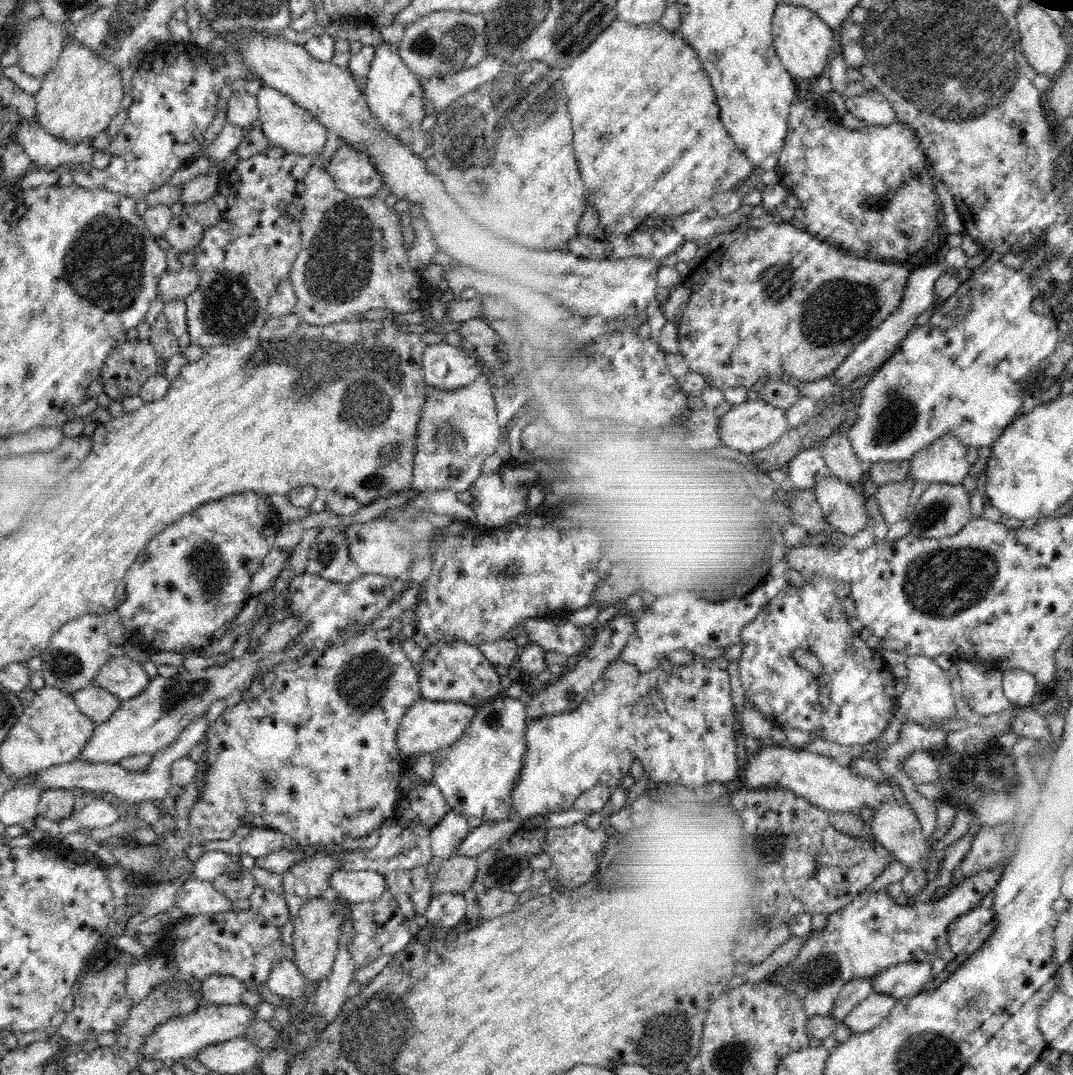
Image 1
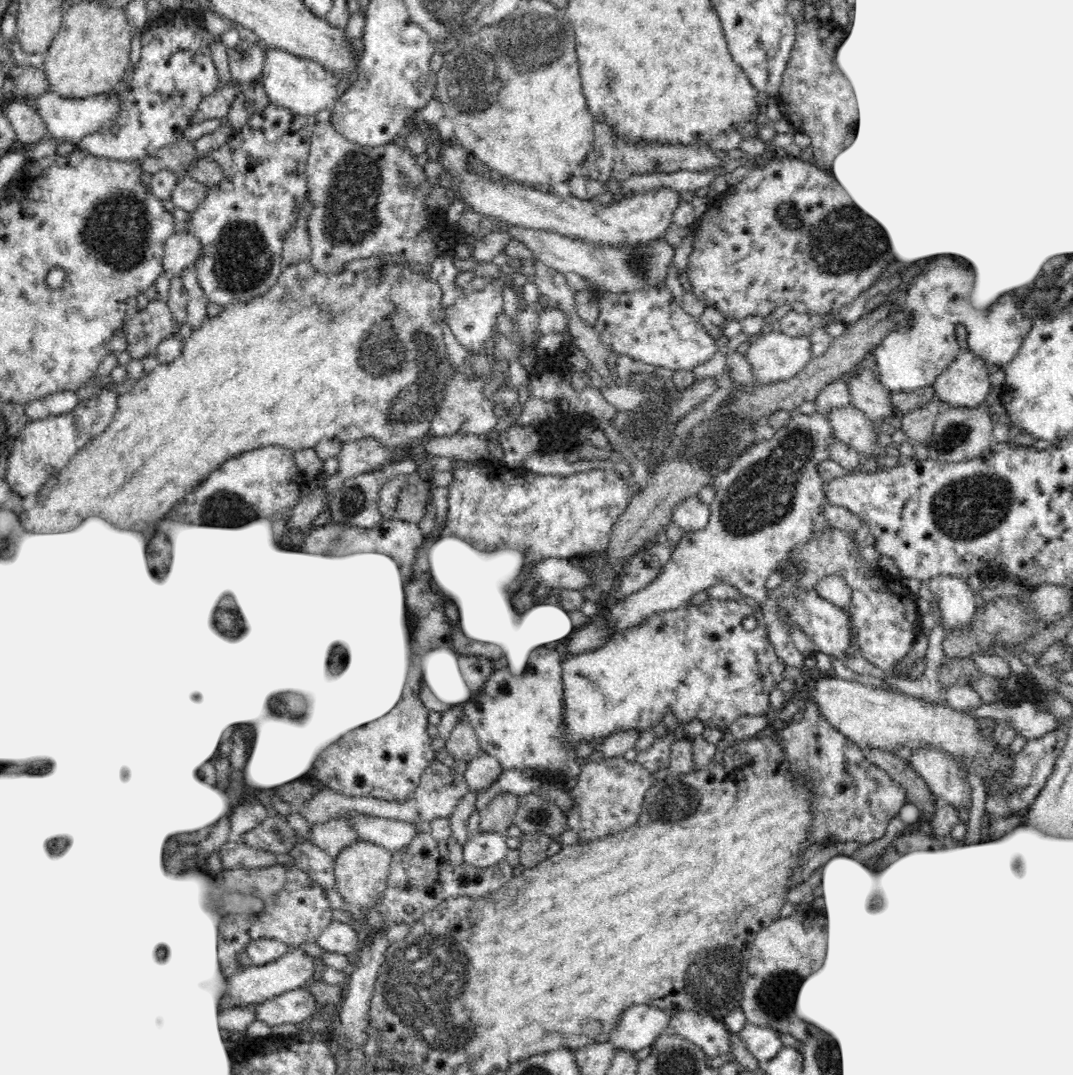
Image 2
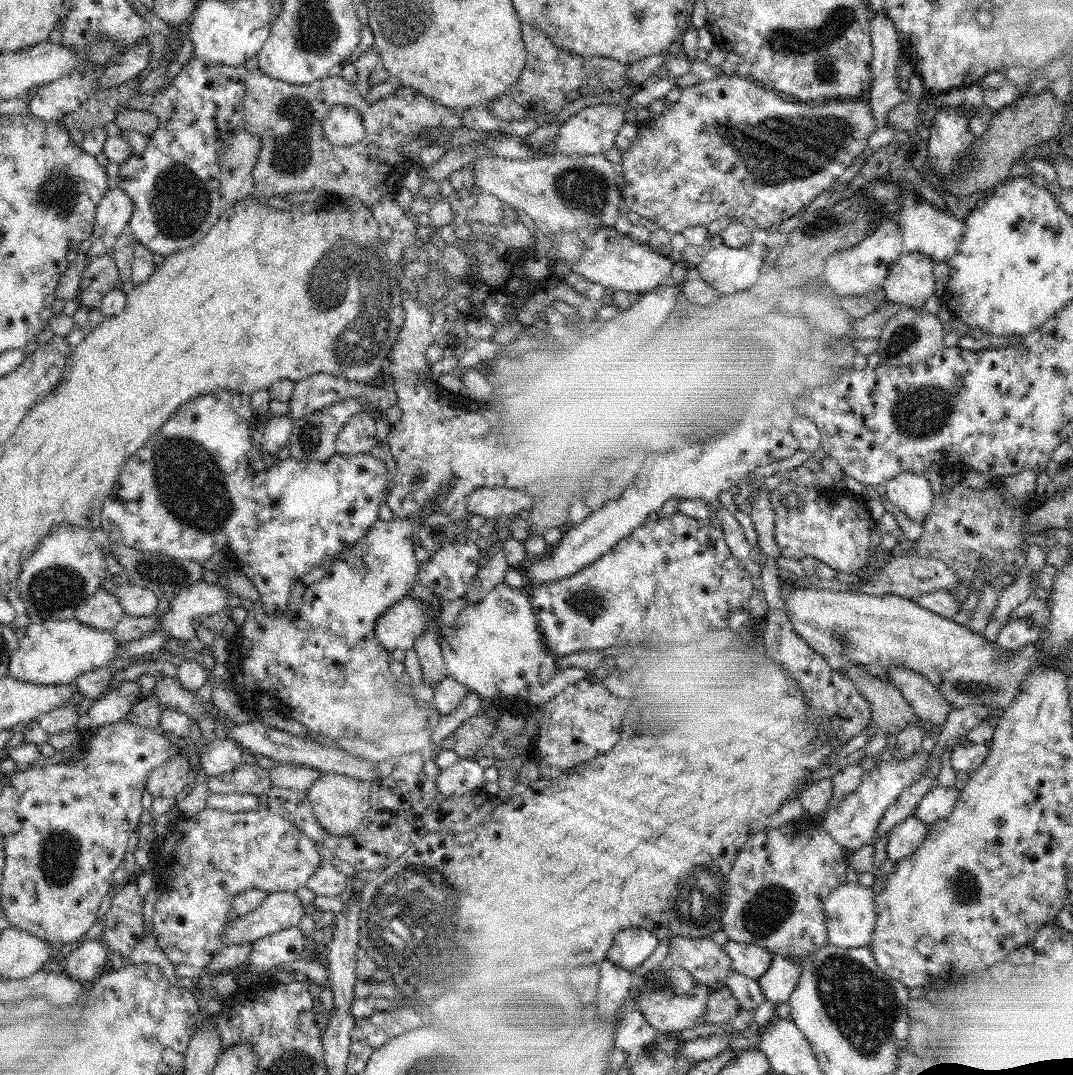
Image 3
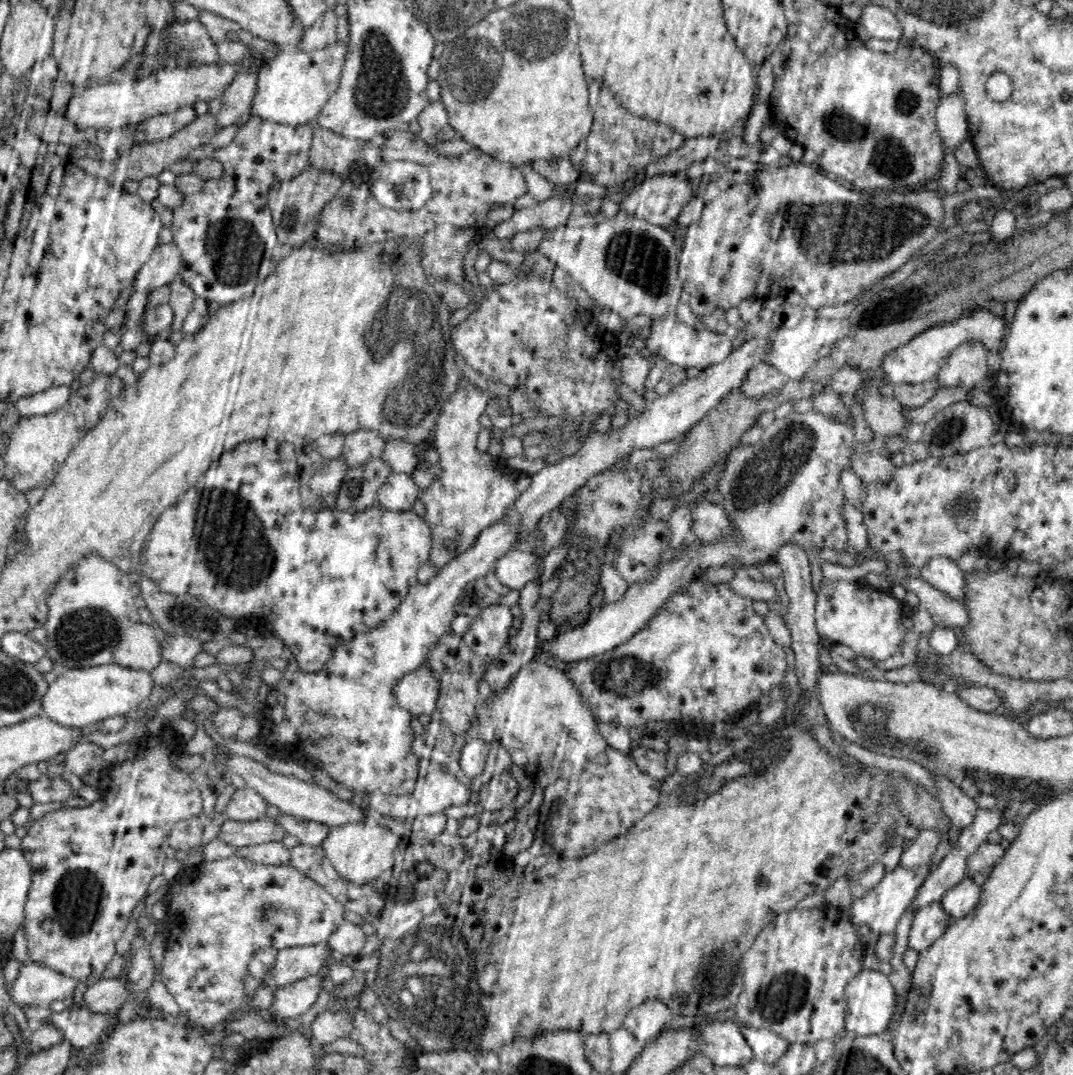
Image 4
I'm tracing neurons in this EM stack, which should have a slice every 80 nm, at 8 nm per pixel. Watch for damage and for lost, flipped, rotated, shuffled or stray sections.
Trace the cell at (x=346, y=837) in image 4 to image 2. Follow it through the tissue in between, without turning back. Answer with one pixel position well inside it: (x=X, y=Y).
(x=363, y=869)

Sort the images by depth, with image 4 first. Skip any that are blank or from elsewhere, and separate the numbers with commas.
4, 3, 2, 1

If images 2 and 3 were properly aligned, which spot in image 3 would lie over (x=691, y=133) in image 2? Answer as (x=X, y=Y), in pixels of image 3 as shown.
(x=625, y=55)

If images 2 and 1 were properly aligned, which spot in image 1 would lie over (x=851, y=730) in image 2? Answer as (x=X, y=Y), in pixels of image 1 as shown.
(x=815, y=798)

